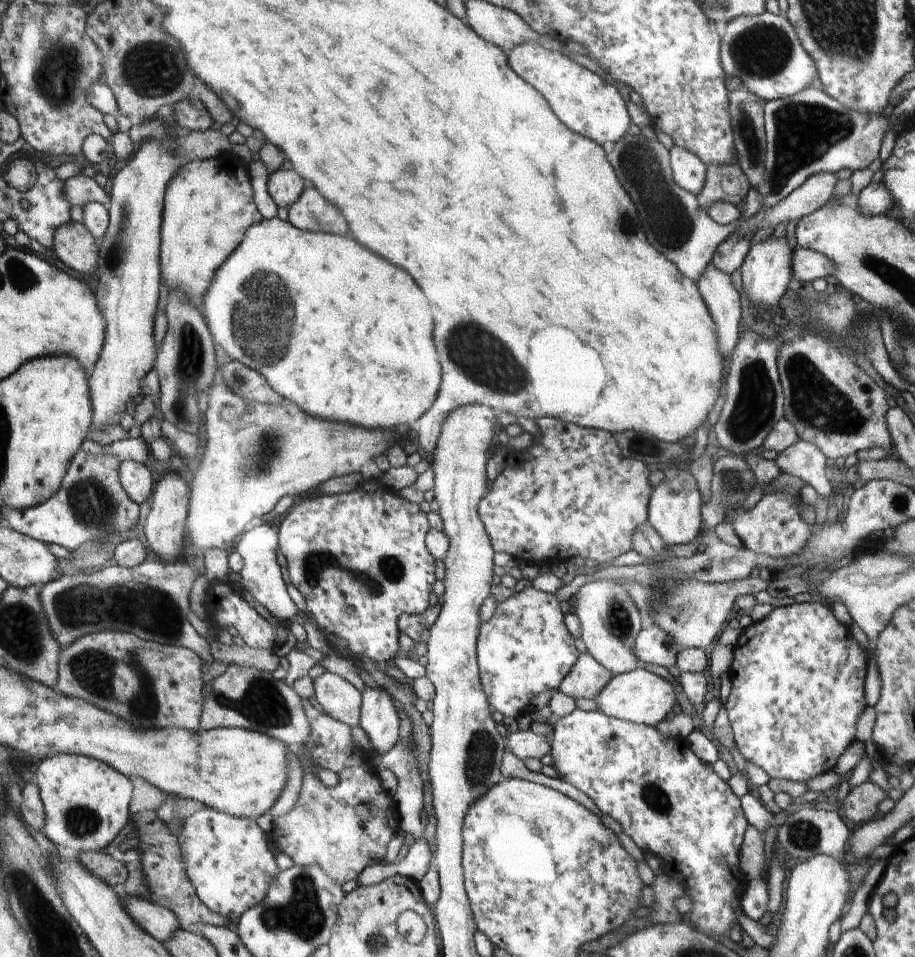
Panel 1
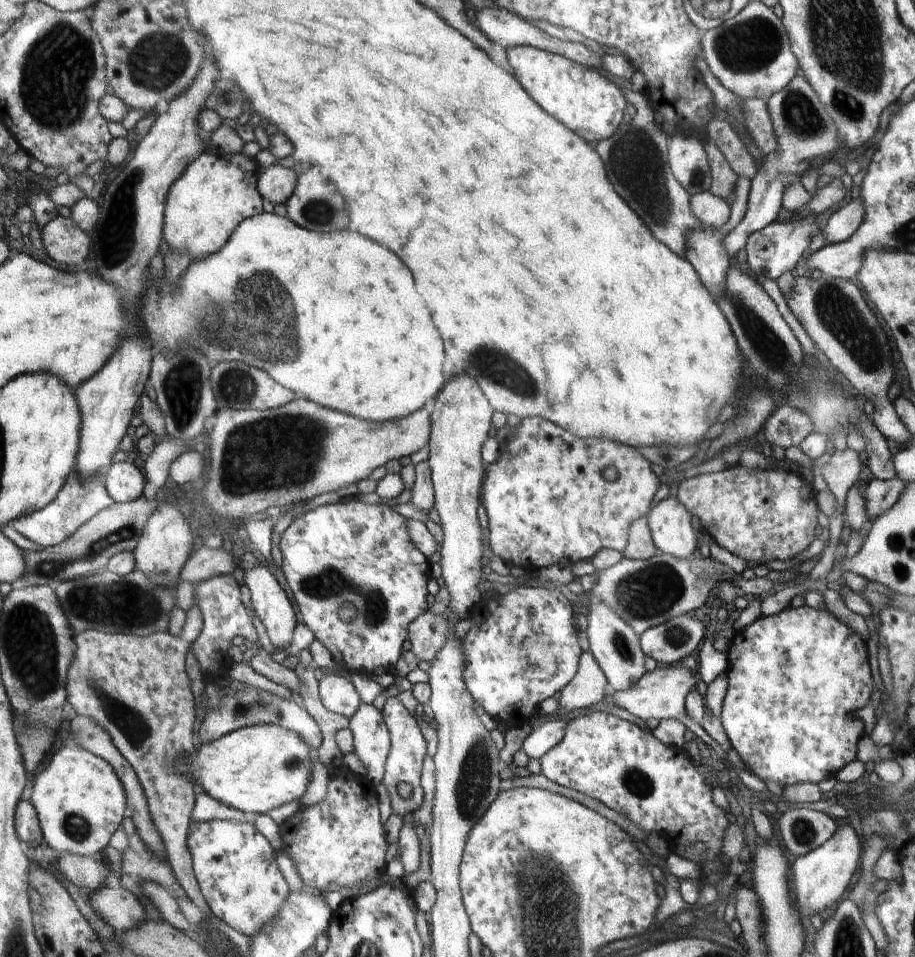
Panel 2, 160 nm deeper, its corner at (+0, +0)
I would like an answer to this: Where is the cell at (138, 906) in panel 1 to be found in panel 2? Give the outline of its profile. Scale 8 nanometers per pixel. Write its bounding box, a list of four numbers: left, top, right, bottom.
[90,884,149,933]

